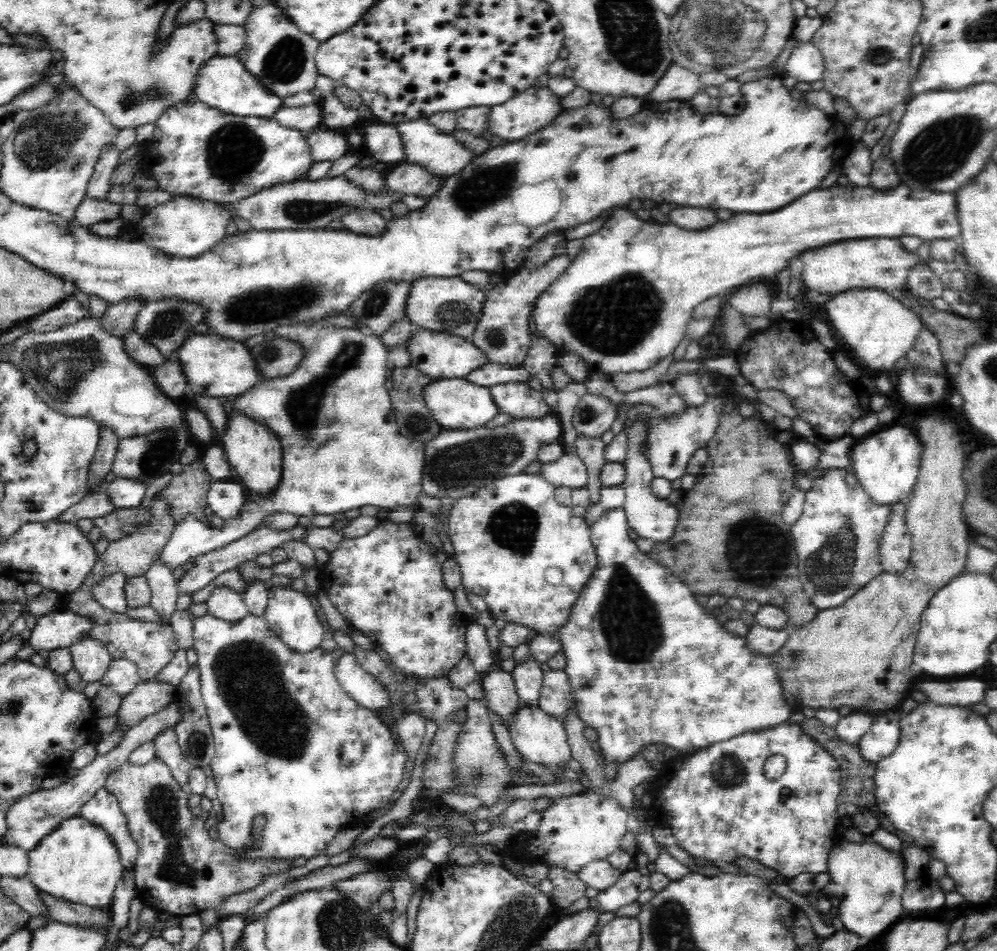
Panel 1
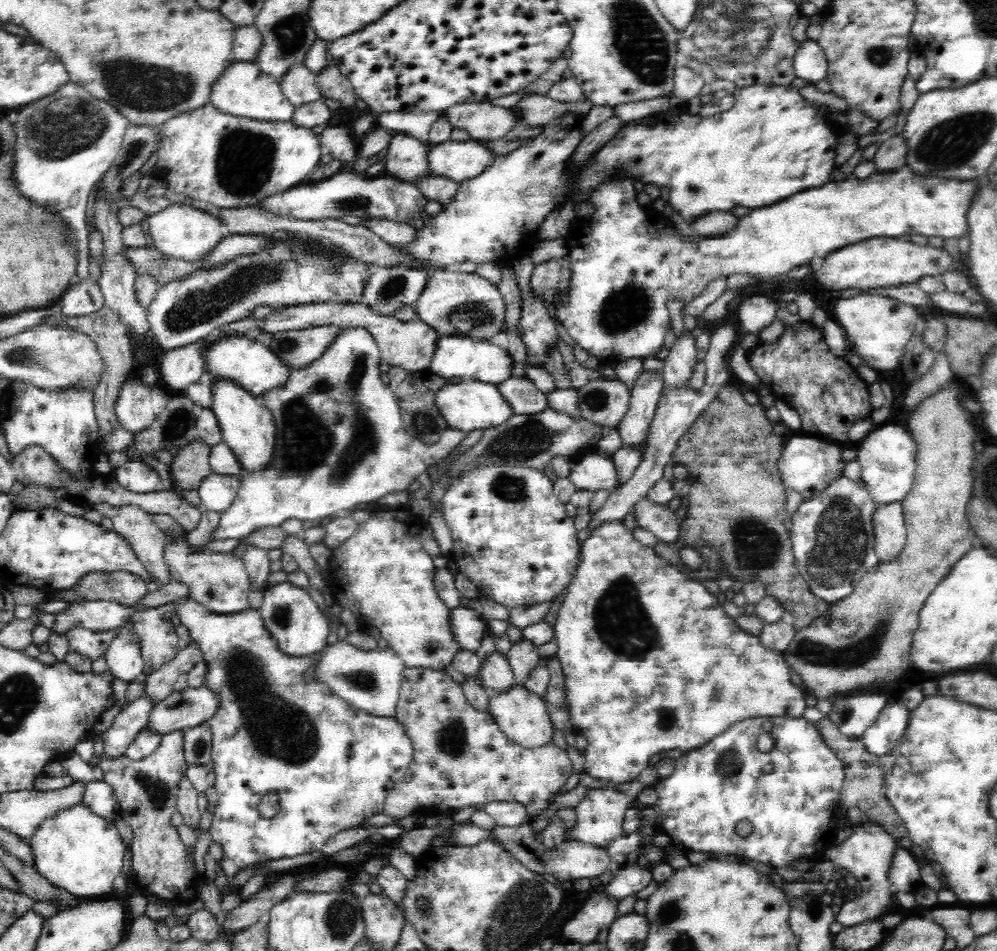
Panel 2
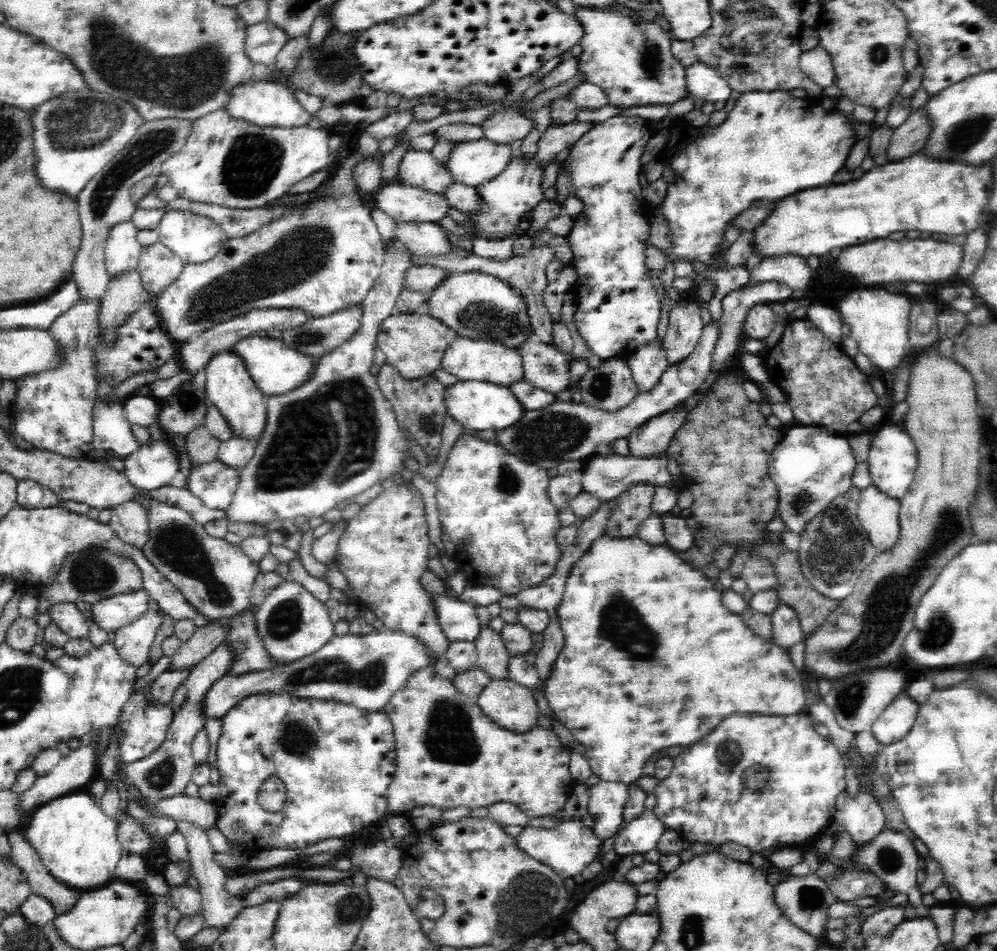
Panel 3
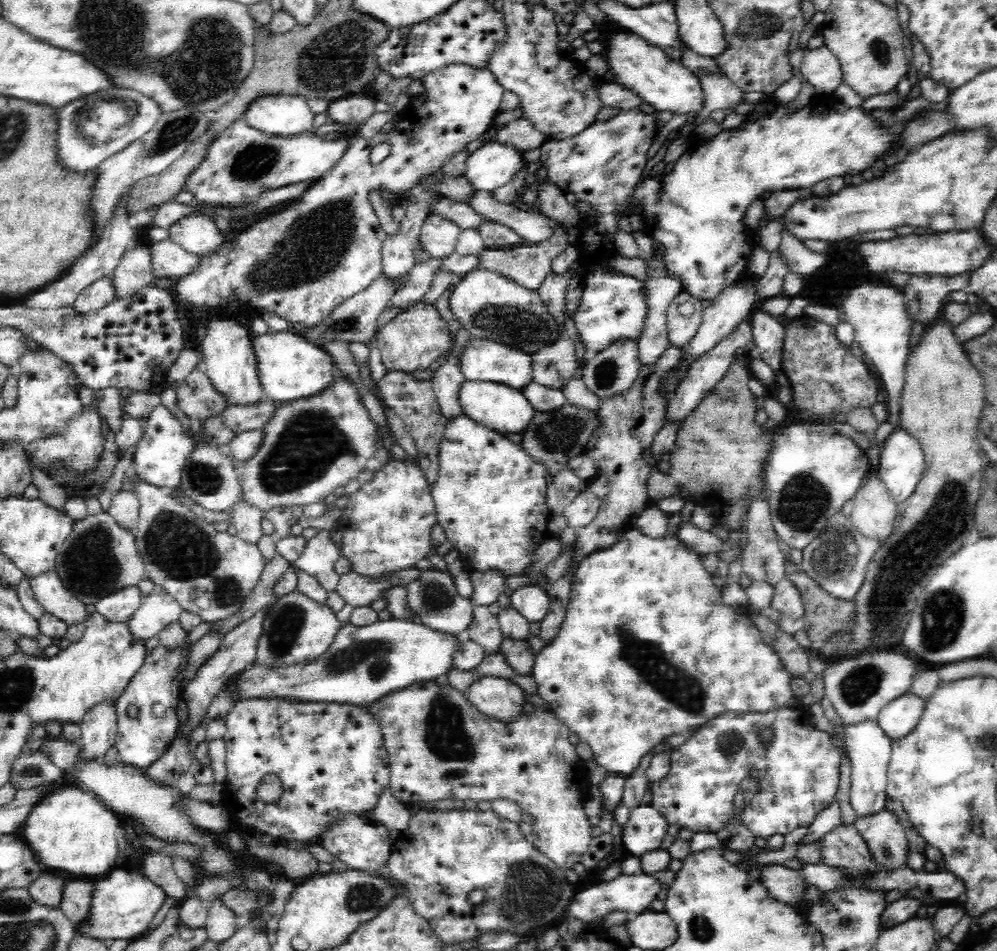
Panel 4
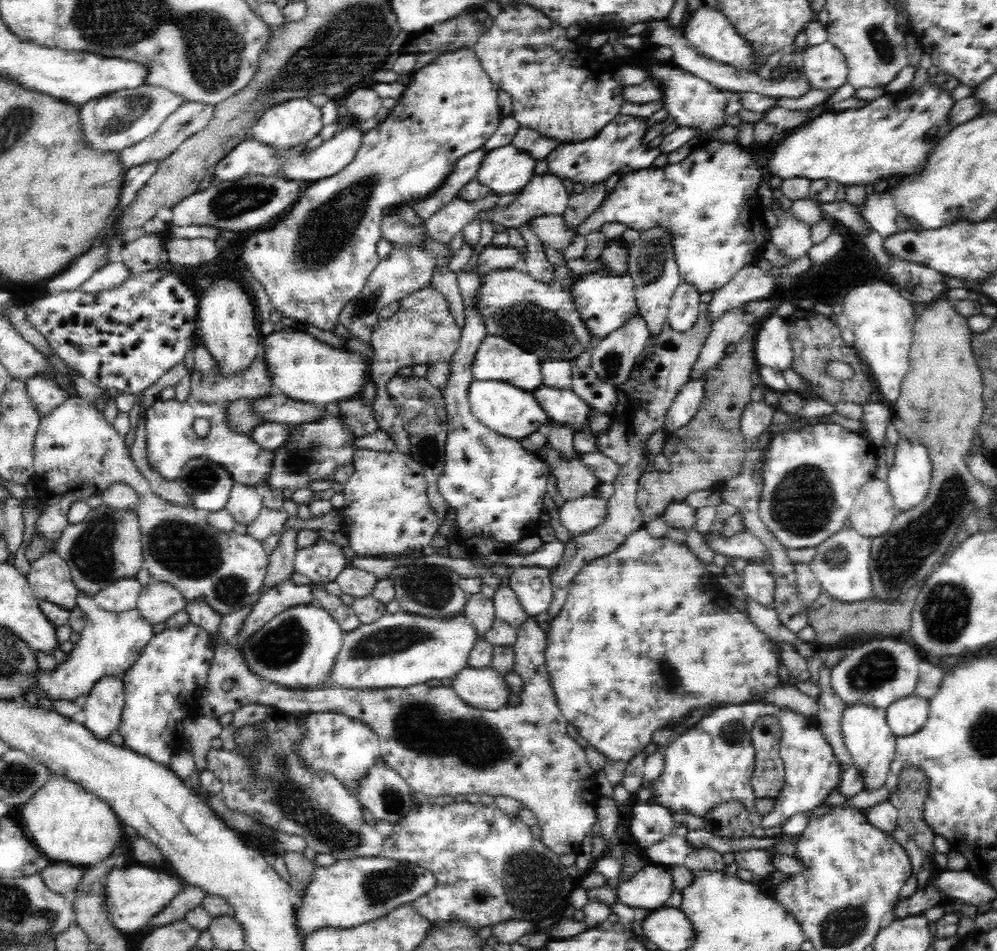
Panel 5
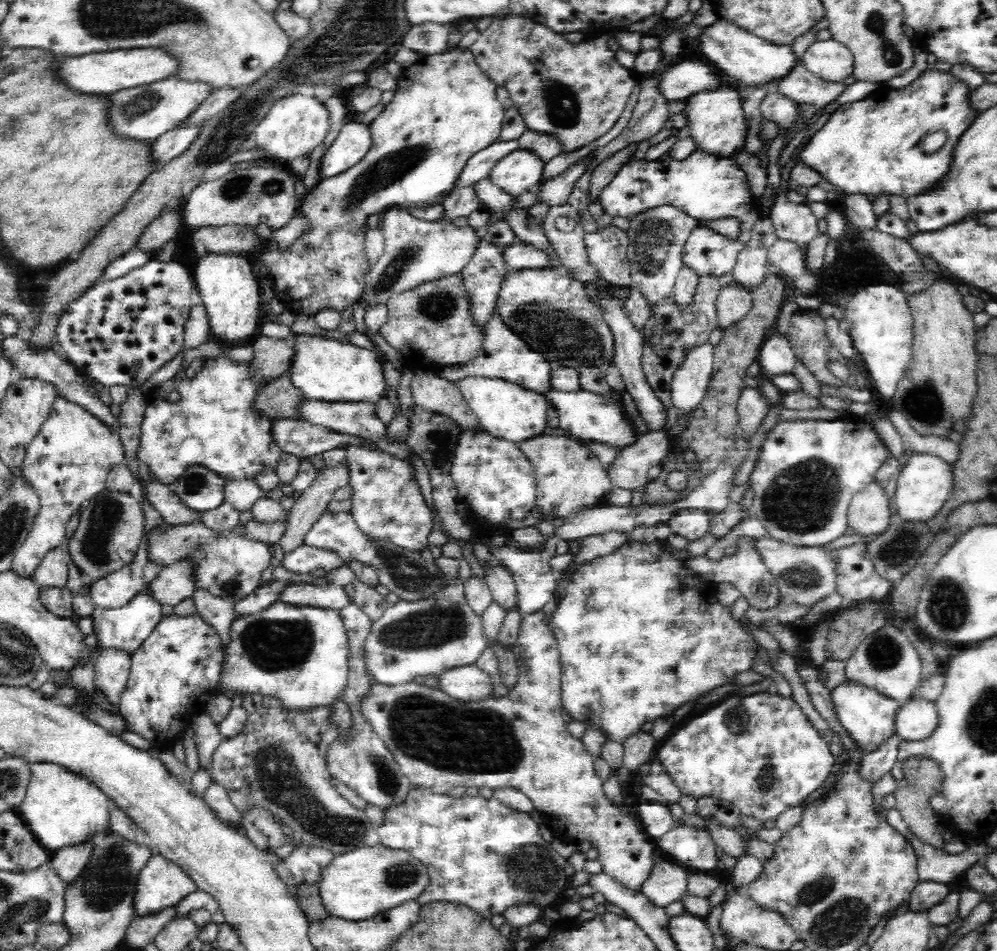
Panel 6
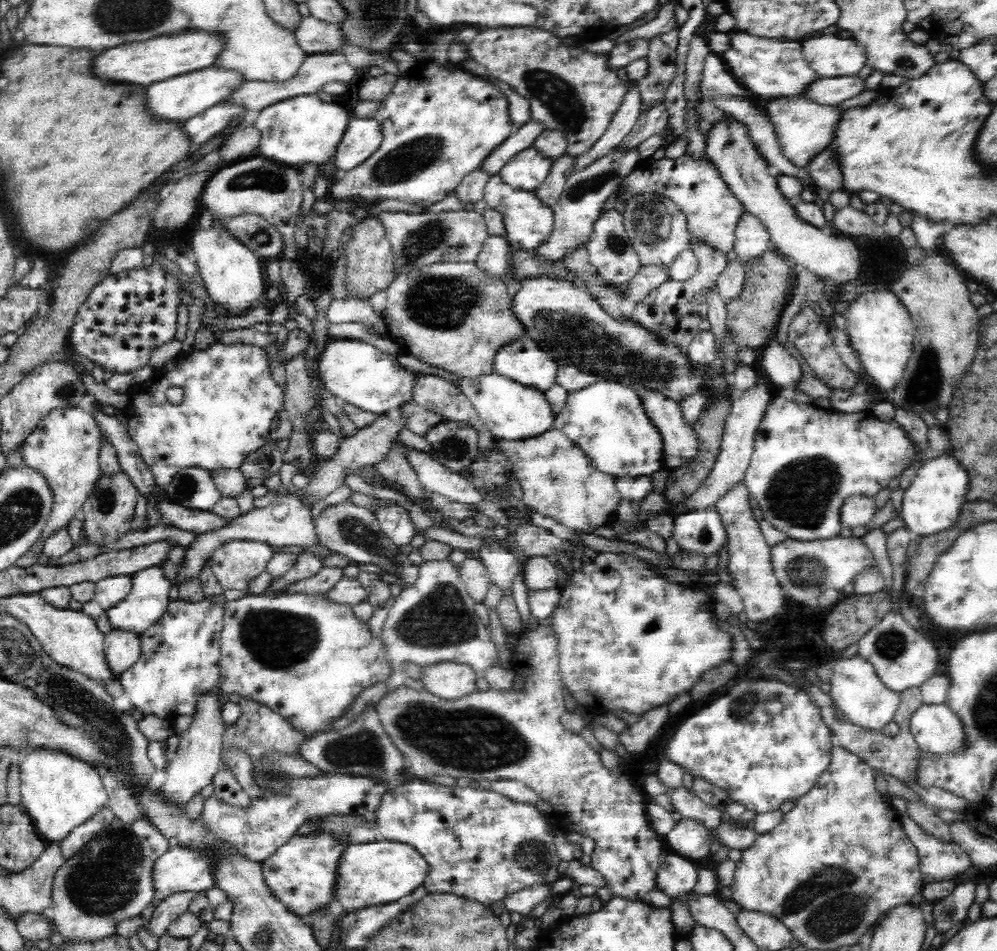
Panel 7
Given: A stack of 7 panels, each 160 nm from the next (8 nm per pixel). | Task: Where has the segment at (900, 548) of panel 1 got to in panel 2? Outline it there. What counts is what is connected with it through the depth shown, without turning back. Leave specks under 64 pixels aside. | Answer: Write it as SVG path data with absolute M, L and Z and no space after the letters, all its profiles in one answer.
M901 502L877 506L873 512L874 551L879 563L890 563L904 550L907 529Z

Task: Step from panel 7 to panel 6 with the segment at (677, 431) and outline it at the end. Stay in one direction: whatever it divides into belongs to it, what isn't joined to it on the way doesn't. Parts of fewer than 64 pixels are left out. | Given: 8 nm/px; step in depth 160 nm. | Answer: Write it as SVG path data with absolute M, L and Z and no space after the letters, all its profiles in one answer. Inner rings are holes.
M569 203L550 207L540 226L559 258L558 264L567 266L583 283L592 284L600 280L599 272L588 260L582 217L576 208ZM604 297L601 300L601 312L603 312L604 320L609 324L609 329L613 334L614 339L614 368L617 368L622 375L622 380L625 382L625 390L630 393L630 396L635 400L638 412L640 416L644 418L644 422L648 424L648 428L651 431L658 431L664 426L666 422L666 411L664 411L664 405L658 400L658 397L654 395L654 391L648 385L646 377L644 377L644 371L640 367L640 358L642 356L642 332L638 331L630 319L624 312L624 307L620 301L612 299L612 297Z

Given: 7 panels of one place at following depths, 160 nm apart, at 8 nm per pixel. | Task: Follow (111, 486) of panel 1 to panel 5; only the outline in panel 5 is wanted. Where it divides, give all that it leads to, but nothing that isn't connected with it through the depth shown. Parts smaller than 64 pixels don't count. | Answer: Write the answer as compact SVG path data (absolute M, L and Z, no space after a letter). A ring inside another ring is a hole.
M190 395L185 403L178 403L175 399L162 401L156 398L146 412L146 456L151 469L166 480L176 481L190 459L204 457L222 465L234 483L262 487L268 470L271 470L274 454L271 450L264 451L259 447L250 434L232 431L227 425L226 406L227 404L200 403L194 395ZM196 418L206 418L210 422L210 431L204 438L199 438L192 429L192 422Z

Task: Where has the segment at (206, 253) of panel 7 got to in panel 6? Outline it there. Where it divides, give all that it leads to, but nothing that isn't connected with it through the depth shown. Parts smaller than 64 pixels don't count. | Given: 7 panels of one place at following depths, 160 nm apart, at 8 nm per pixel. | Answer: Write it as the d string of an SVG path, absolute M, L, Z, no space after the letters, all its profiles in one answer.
M208 252L208 256L198 260L194 270L193 281L208 317L210 336L226 348L252 343L257 337L254 332L263 323L260 319L262 291L254 278L252 265L246 256L240 258Z

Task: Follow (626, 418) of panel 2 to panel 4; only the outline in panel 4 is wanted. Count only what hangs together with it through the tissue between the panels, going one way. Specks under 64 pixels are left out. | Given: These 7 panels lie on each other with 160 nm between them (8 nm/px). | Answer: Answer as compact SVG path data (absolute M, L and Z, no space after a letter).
M656 270L649 272L647 281L644 282L646 285L647 297L647 317L644 323L644 328L640 338L637 340L637 346L639 347L639 361L640 366L654 366L660 356L663 355L664 350L669 347L668 333L666 330L666 310L668 304L679 296L683 291L681 281L678 278L670 275L664 275L662 271Z

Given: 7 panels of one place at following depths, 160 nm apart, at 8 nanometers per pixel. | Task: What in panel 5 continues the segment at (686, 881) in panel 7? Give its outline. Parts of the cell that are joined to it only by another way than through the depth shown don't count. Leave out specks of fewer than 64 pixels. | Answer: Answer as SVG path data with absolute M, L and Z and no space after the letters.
M646 864L614 889L618 902L634 910L655 911L665 906L672 892L672 877L667 868Z

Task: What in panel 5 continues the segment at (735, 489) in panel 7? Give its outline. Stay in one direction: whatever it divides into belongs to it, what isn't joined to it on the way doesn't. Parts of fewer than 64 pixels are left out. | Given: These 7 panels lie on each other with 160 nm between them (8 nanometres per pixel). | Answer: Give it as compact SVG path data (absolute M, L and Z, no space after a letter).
M748 563L740 580L743 591L752 600L766 607L773 604L775 593L773 575L769 574L763 567Z

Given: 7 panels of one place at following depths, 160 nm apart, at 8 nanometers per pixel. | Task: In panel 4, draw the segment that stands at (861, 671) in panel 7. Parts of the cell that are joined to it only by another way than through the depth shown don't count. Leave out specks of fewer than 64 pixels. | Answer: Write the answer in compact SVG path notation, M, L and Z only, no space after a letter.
M865 719L864 722L849 723L844 726L844 745L847 748L851 766L850 807L856 818L877 815L885 808L887 795L887 767L891 754L891 738L878 726L877 719Z

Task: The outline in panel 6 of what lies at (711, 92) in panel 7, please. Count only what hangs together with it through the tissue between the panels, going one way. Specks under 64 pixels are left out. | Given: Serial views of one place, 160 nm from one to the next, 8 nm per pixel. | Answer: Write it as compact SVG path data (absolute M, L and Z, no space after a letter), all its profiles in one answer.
M684 58L659 77L658 93L666 100L684 100L692 94L724 86L719 71L707 60Z

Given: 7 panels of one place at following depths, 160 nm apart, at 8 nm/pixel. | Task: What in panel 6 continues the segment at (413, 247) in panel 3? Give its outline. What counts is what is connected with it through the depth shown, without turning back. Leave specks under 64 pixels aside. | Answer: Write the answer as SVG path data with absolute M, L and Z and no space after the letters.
M474 187L458 188L451 190L449 195L440 202L443 208L443 215L440 221L452 223L456 218L467 218L474 211L482 210L482 204Z

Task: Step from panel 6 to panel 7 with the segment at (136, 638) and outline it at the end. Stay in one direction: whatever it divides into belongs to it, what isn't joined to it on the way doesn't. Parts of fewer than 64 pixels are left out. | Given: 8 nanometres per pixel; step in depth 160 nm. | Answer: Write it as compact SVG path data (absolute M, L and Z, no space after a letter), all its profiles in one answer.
M152 566L145 570L132 575L132 588L128 596L105 611L110 627L112 630L120 630L121 632L132 632L140 638L150 626L154 626L167 609L170 599L167 593L171 588L170 579L164 576L164 572L159 566Z

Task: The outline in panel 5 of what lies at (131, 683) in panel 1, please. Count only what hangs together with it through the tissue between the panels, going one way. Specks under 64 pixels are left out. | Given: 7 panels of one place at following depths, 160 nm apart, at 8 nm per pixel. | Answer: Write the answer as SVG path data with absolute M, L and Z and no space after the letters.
M149 582L143 587L137 600L136 610L144 621L152 626L165 623L169 616L186 606L184 596L168 583Z

